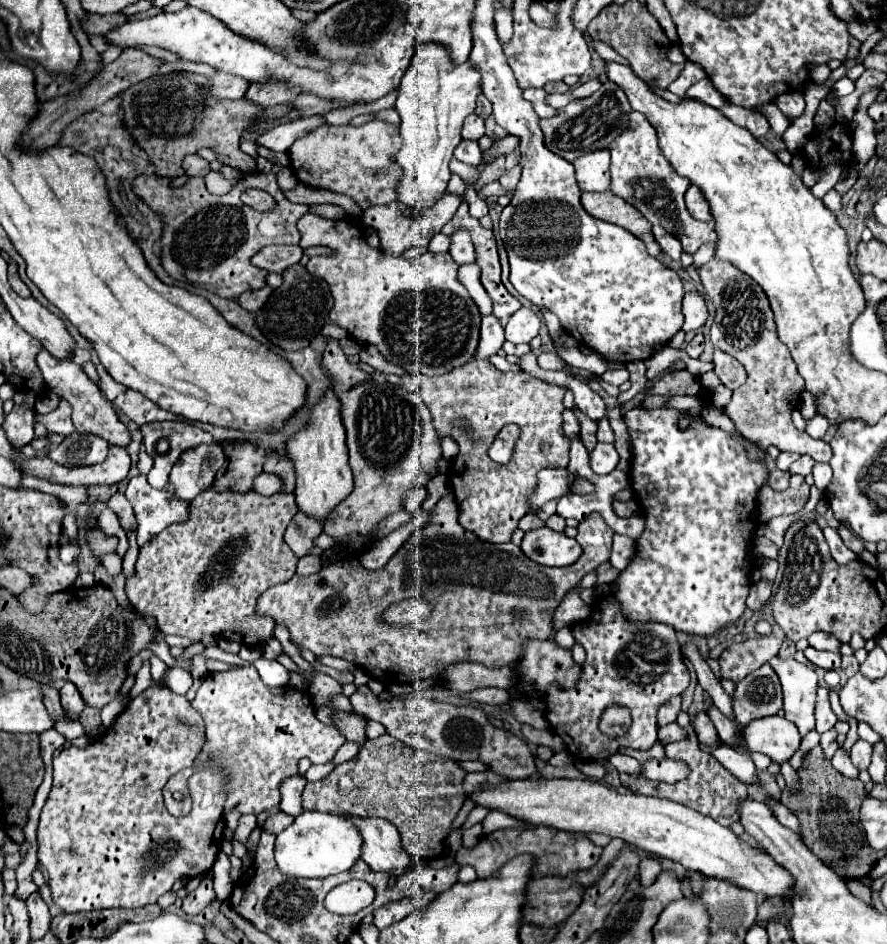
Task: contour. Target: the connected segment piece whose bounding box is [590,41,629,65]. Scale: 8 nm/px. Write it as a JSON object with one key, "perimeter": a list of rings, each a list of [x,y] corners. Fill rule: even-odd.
{"perimeter":[[[590,41],[590,45],[594,47],[594,51],[604,59],[604,61],[616,61],[616,63],[620,63],[623,65],[629,65],[626,59],[622,59],[610,45],[606,45],[606,43],[600,43],[600,41]]]}

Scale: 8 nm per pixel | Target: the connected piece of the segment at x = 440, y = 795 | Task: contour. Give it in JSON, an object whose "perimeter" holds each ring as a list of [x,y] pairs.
{"perimeter":[[[382,735],[378,739],[368,739],[356,757],[338,765],[324,779],[314,781],[314,783],[306,783],[306,789],[302,793],[302,805],[304,805],[304,809],[324,811],[324,813],[346,811],[346,813],[358,815],[358,817],[366,817],[366,815],[368,817],[372,817],[372,815],[384,817],[398,827],[402,847],[412,857],[436,859],[442,855],[442,851],[444,851],[442,841],[444,841],[446,833],[450,831],[454,817],[458,815],[460,807],[466,801],[466,793],[462,787],[464,775],[466,775],[466,771],[462,767],[458,767],[458,763],[452,759],[412,749],[406,743],[402,743],[390,735]]]}

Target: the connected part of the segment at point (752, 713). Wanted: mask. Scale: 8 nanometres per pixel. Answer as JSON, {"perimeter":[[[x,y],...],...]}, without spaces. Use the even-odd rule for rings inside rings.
{"perimeter":[[[764,663],[746,679],[736,683],[736,693],[732,699],[734,717],[742,727],[746,727],[752,719],[776,715],[782,707],[782,687],[776,671]]]}

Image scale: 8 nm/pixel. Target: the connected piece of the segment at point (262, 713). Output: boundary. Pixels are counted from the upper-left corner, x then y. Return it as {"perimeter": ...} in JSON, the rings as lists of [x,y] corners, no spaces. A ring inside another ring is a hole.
{"perimeter":[[[244,665],[220,673],[208,673],[192,701],[192,707],[202,715],[206,725],[206,743],[198,755],[200,763],[216,765],[222,773],[226,773],[222,775],[226,781],[224,813],[238,811],[242,815],[258,815],[262,811],[272,811],[280,805],[278,785],[286,777],[296,775],[298,759],[308,757],[312,763],[328,763],[340,749],[340,745],[346,743],[346,737],[336,727],[328,727],[316,719],[314,705],[308,693],[290,687],[272,689],[264,685],[254,665]]]}

